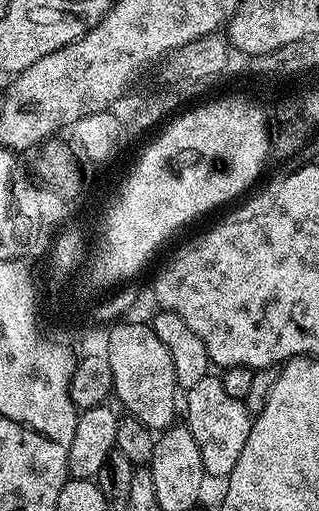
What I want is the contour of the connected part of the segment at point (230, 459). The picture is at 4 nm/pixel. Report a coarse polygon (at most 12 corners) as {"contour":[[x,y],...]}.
{"contour":[[219,375],[187,389],[186,423],[209,477],[242,458],[254,417]]}

